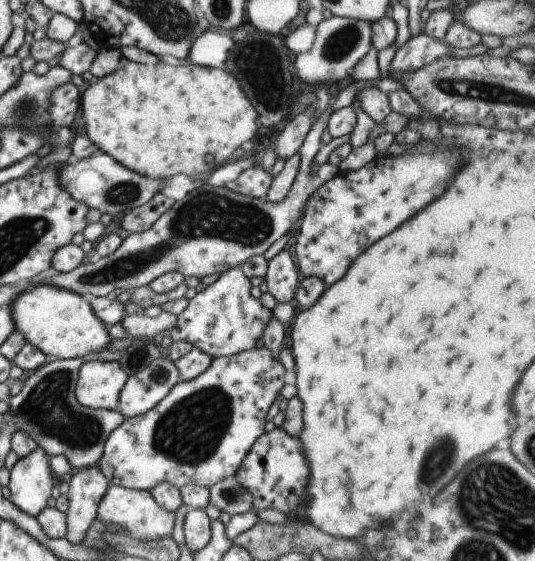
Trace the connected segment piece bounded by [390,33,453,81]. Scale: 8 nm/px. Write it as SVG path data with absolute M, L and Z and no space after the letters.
M426 33L419 35L411 35L409 40L399 49L396 50L393 61L391 62L390 77L397 81L395 76L404 71L413 71L442 58L445 54L450 55L453 48L446 45L444 40L435 39L433 36L428 36Z

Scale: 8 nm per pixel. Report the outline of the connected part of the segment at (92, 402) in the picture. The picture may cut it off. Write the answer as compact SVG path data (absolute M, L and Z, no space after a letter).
M88 361L80 367L75 397L91 409L116 411L128 374L118 361Z

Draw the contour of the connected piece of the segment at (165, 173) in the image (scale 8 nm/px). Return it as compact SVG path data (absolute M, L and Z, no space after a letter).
M158 57L158 62L134 62L134 60L128 60L126 66L116 69L112 74L107 74L102 78L99 78L98 82L94 85L90 85L84 93L81 94L81 108L82 118L84 118L84 126L86 126L86 136L97 146L97 148L111 156L117 163L147 179L159 179L170 178L170 176L176 176L176 174L184 174L184 176L194 176L195 178L203 178L212 169L222 166L224 163L230 160L230 156L241 148L244 142L252 140L257 134L257 128L259 126L257 122L258 113L255 106L252 106L248 102L248 98L244 96L242 88L238 86L236 78L230 76L228 72L224 70L208 70L208 68L200 68L200 66L192 66L192 64L178 64L178 66L171 66L170 64L164 64L163 58Z

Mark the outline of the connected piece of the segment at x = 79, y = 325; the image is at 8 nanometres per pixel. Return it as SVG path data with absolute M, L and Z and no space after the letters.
M36 285L18 293L11 304L15 330L49 358L71 359L88 356L108 346L107 326L97 318L91 304L79 294L54 285Z

